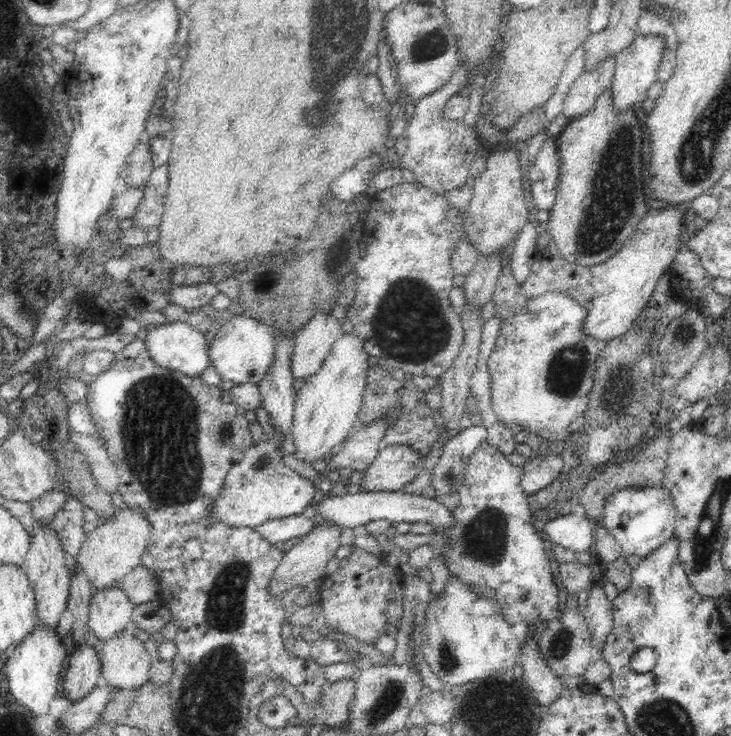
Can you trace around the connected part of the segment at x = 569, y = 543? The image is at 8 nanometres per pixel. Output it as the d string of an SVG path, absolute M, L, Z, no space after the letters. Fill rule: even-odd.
M580 514L556 516L546 524L546 534L552 546L561 546L566 550L582 552L593 550L596 543L596 522Z

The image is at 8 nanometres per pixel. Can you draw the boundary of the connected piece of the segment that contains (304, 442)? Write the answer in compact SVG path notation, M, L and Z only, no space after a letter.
M354 332L345 333L333 342L330 354L320 370L305 379L294 401L290 434L294 440L293 457L296 460L312 464L320 458L330 457L359 425L358 413L365 391L367 370L370 368L368 357L362 339L354 335Z

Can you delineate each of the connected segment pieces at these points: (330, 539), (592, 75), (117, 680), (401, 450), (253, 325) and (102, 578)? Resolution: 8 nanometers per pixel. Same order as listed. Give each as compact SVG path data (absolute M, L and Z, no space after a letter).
M325 522L322 526L314 528L310 533L294 543L293 548L285 552L280 566L274 569L274 576L270 582L270 595L281 597L293 590L296 586L305 587L314 580L322 579L327 576L326 567L328 562L335 558L336 552L341 548L342 528L338 525Z
M616 58L604 60L595 70L584 71L570 87L565 97L561 116L569 121L584 117L596 100L611 86L616 70Z
M124 632L116 634L114 638L103 642L104 649L100 653L101 681L120 689L136 690L150 680L150 667L154 659L150 657L144 642L136 639L133 635Z
M405 444L385 446L363 472L364 492L394 492L416 479L422 470L424 456Z
M237 310L234 317L220 326L214 341L209 346L211 365L218 371L222 380L228 380L237 385L246 384L246 382L258 385L274 362L275 335L276 330L268 324L252 316L248 318Z
M125 506L110 515L110 518L94 531L88 532L82 549L75 558L84 570L84 576L90 579L94 590L105 590L120 585L136 566L142 565L142 556L152 536L152 525L148 523L144 511Z

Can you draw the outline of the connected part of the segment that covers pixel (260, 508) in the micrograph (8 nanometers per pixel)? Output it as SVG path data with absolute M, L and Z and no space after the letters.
M266 438L245 450L240 462L226 475L220 494L212 503L212 519L233 528L256 529L270 520L308 513L316 485L296 473L283 461L282 447Z

